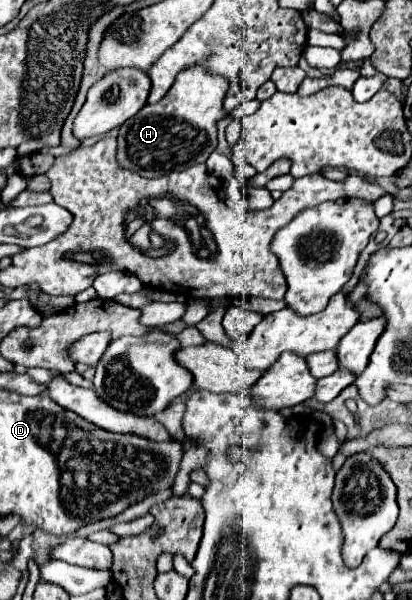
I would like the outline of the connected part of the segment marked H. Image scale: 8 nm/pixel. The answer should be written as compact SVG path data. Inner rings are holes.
M201 65L183 69L159 103L147 103L135 117L119 127L117 163L149 179L205 163L217 147L217 121L225 117L223 99L227 87L227 79L205 73Z

